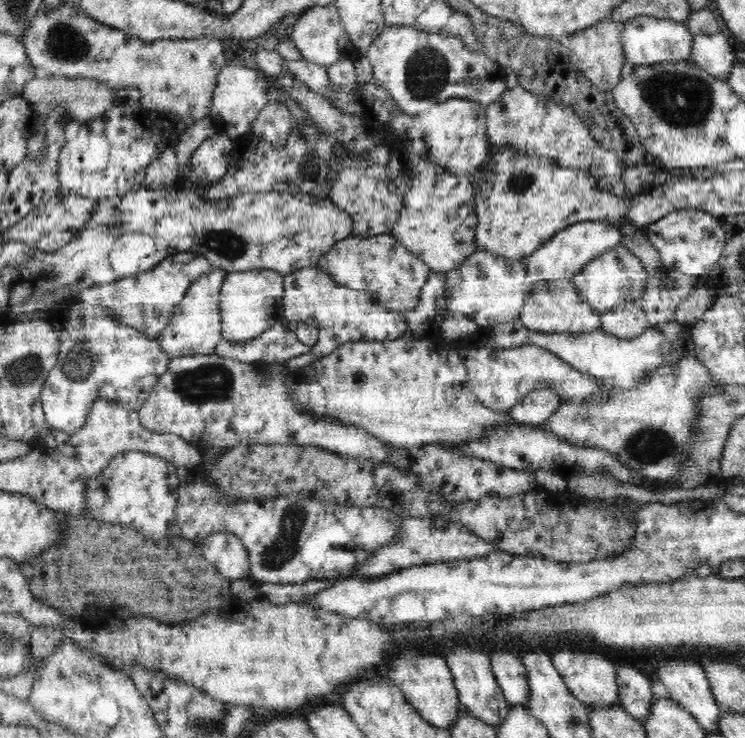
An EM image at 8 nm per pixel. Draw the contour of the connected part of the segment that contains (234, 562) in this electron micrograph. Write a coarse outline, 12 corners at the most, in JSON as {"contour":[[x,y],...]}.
{"contour":[[231,532],[208,534],[199,546],[225,579],[246,579],[250,555]]}

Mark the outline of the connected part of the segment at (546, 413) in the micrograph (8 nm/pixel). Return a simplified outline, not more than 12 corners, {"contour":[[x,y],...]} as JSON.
{"contour":[[534,389],[509,410],[516,424],[541,425],[560,406],[554,389]]}

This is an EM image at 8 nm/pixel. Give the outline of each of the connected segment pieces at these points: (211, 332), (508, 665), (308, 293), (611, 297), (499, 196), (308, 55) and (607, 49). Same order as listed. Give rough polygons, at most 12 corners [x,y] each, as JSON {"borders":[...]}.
{"borders":[[[214,267],[184,292],[157,336],[170,359],[215,354],[222,334]],[[515,650],[492,654],[506,701],[530,699],[528,671]],[[314,266],[284,275],[285,322],[312,319],[319,360],[403,337],[408,321]],[[625,245],[591,260],[572,278],[603,313],[637,301],[648,274]],[[514,147],[489,150],[476,252],[532,256],[574,224],[634,226],[629,195]],[[334,3],[300,14],[291,40],[310,63],[356,57]],[[604,20],[566,40],[571,61],[600,90],[626,62],[623,22]]]}

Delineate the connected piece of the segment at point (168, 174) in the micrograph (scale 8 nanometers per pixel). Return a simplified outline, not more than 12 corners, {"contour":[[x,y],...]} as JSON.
{"contour":[[170,145],[148,165],[143,188],[166,189],[178,181]]}

